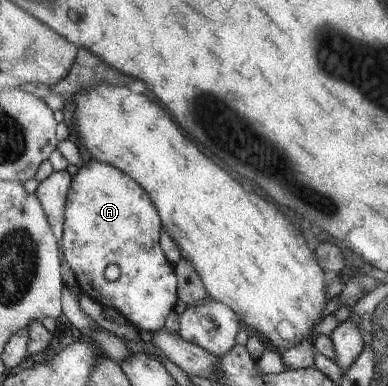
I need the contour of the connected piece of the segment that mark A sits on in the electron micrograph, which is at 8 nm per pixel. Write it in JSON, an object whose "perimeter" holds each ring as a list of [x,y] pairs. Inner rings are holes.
{"perimeter":[[[90,159],[72,177],[61,236],[64,258],[74,271],[78,290],[102,306],[118,310],[137,331],[162,329],[179,299],[178,273],[165,257],[160,232],[162,224],[152,200],[119,168]],[[110,264],[120,269],[115,281],[104,276]]]}

